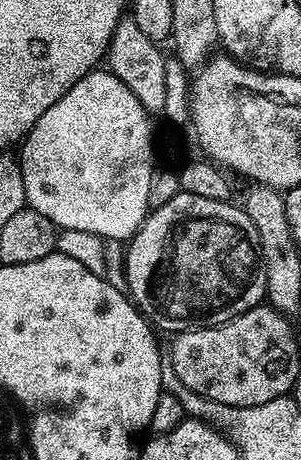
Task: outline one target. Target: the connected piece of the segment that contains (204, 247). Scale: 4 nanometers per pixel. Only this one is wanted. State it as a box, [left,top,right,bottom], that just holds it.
[124,192,268,335]

